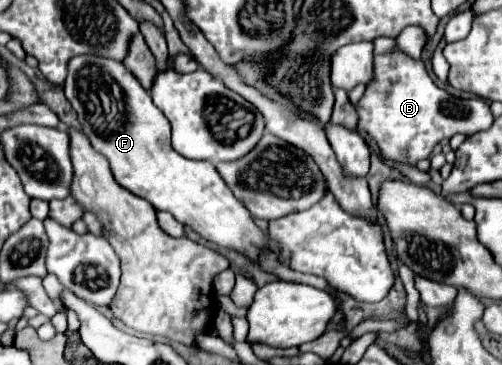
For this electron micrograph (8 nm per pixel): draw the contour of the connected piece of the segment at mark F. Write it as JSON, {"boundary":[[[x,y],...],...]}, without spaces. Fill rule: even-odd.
{"boundary":[[[98,54],[72,58],[68,62],[64,92],[92,148],[108,158],[120,186],[142,196],[156,210],[170,212],[178,222],[196,230],[206,240],[238,250],[258,262],[260,248],[266,248],[268,236],[260,232],[242,202],[228,190],[212,162],[188,160],[170,146],[166,116],[122,62],[100,58]]]}

